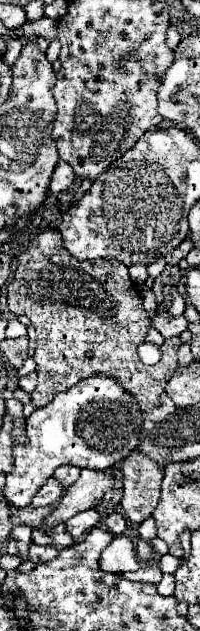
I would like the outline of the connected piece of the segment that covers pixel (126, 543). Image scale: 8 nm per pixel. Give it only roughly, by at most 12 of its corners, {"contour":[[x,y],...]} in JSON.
{"contour":[[114,536],[100,556],[110,574],[138,570],[136,546],[128,536]]}

